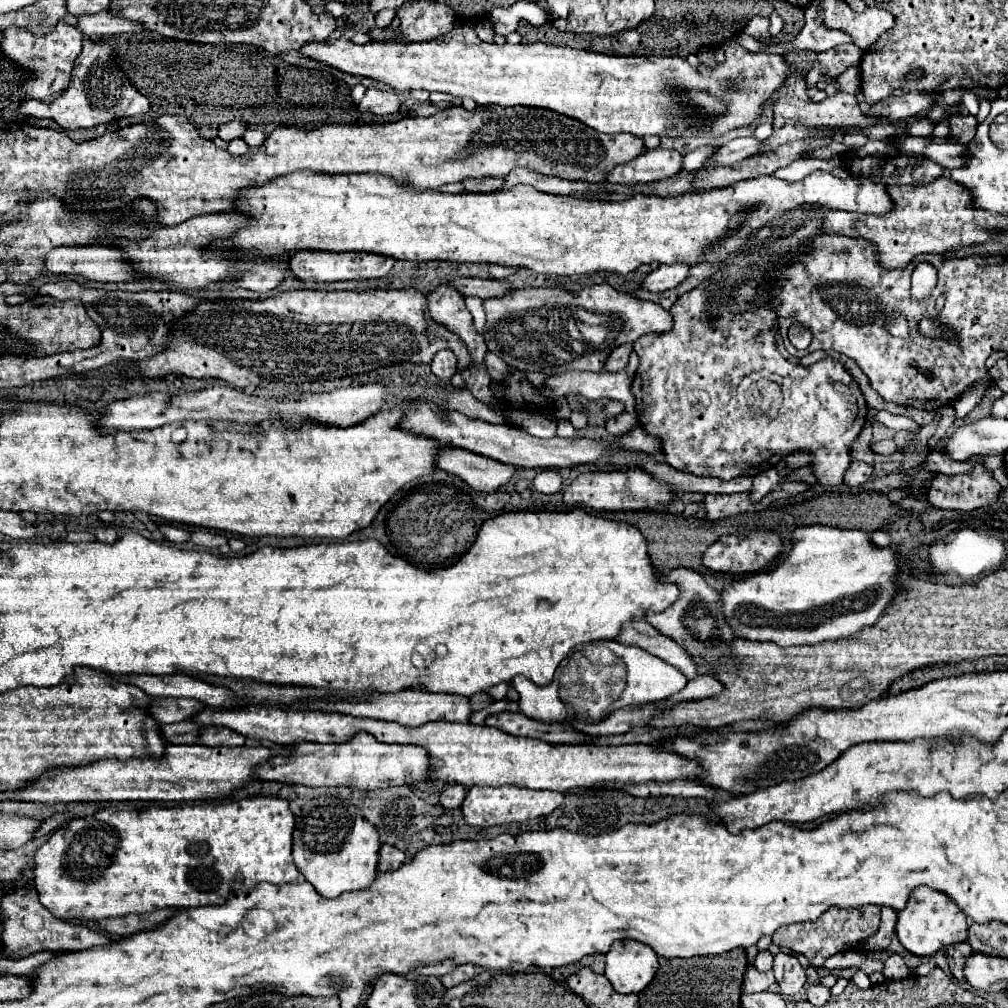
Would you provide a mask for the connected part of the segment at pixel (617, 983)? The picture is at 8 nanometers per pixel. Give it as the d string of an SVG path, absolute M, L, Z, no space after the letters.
M620 939L614 941L606 953L604 975L618 993L640 993L656 975L656 953L638 941Z

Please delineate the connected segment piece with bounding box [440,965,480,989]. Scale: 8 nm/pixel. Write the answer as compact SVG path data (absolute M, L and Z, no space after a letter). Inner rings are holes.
M460 965L452 973L444 975L440 981L442 981L442 985L446 989L450 989L450 987L456 987L456 985L460 985L464 981L470 981L472 977L476 977L476 973L480 973L480 969L476 965Z

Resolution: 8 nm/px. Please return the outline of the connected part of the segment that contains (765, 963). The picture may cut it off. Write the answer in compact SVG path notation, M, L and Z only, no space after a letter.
M760 951L758 953L758 957L756 957L756 963L754 963L754 967L758 969L758 971L770 971L772 969L772 955L770 955L770 951Z

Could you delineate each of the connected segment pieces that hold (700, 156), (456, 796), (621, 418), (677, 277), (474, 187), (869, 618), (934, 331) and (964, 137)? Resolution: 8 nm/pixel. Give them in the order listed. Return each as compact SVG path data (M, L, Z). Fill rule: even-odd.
M708 145L706 147L698 147L698 149L690 151L690 153L686 153L684 159L682 159L682 171L700 169L700 165L710 157L710 153L712 153L712 149Z
M448 785L440 793L440 805L444 809L458 809L462 805L464 797L466 797L466 787L462 787L462 785Z
M620 413L616 417L610 417L606 421L606 431L612 435L612 437L618 437L618 435L624 435L626 431L632 431L634 427L638 425L638 419L634 413Z
M670 263L660 265L656 271L652 271L646 279L642 279L642 287L648 291L666 291L672 287L678 287L690 271L690 263Z
M484 177L484 179L464 179L462 185L466 191L494 191L504 185L506 177Z
M812 525L794 531L786 557L772 571L750 575L742 583L730 583L720 595L726 621L736 637L772 641L780 647L816 645L874 625L898 593L894 573L894 549L876 549L866 531Z
M922 315L918 321L918 333L930 339L956 339L956 329L952 329L948 323L940 319L932 319L928 315Z
M958 115L958 117L950 117L948 125L950 125L950 137L958 139L960 143L970 143L970 139L974 139L974 131L978 123L974 115Z

